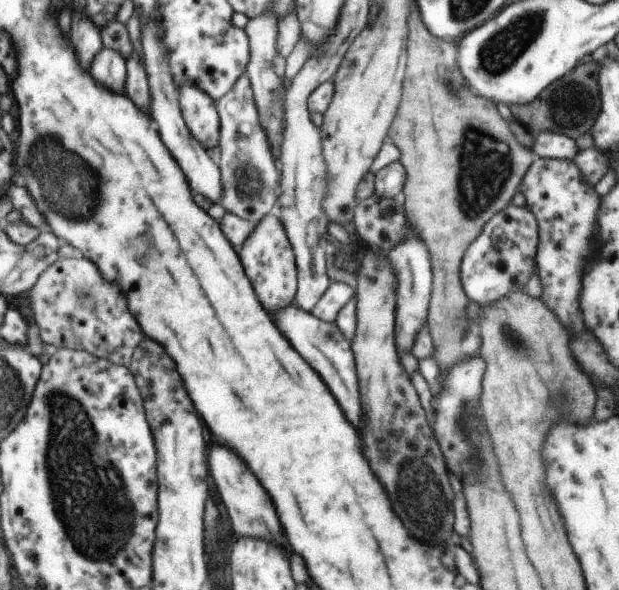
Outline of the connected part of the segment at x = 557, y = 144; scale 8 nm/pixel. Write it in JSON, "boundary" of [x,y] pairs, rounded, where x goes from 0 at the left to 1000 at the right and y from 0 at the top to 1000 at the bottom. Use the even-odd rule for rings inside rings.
{"boundary":[[[874,222],[864,231],[863,249],[866,263],[872,268],[898,268],[903,271],[926,273],[937,259],[931,239],[914,229]]]}

